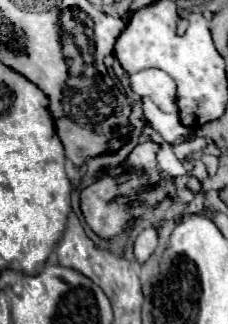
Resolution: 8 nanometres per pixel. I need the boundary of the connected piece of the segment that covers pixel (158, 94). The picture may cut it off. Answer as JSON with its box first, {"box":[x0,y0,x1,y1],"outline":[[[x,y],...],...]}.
{"box":[130,68,176,112],"outline":[[[148,68],[138,72],[136,76],[130,76],[130,88],[138,96],[148,96],[152,102],[164,110],[164,112],[176,112],[176,84],[174,80],[158,70],[158,68]]]}

